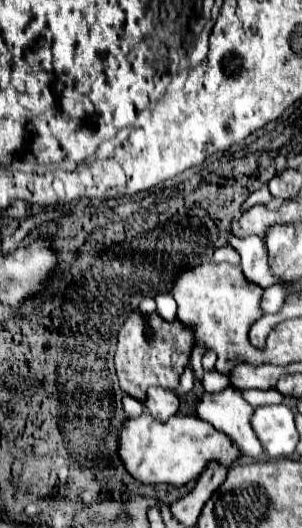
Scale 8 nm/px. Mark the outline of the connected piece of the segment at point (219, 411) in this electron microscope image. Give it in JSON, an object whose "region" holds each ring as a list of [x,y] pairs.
{"region":[[[234,386],[216,394],[204,394],[196,406],[198,418],[210,422],[216,430],[222,430],[244,456],[260,460],[264,458],[264,450],[250,426],[250,414],[254,414],[254,408]]]}

